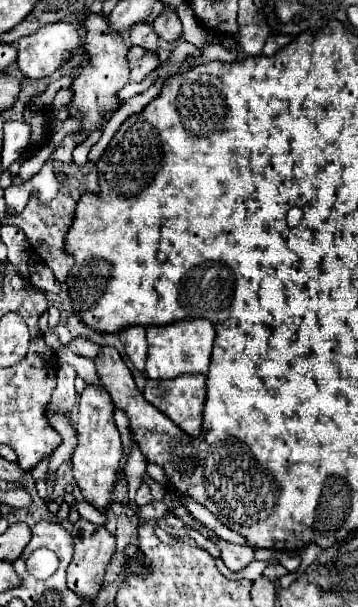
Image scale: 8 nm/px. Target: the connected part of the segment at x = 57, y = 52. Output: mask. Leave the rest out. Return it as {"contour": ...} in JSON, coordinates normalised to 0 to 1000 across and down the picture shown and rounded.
{"contour":[[[196,36],[134,40],[123,46],[112,46],[101,56],[67,59],[45,69],[45,82],[50,82],[50,102],[45,105],[61,115],[61,122],[78,129],[128,129],[145,119],[156,119],[168,109],[196,102],[201,89],[223,76],[229,76],[229,66],[223,66],[223,56],[218,56],[207,40],[196,40]]]}

